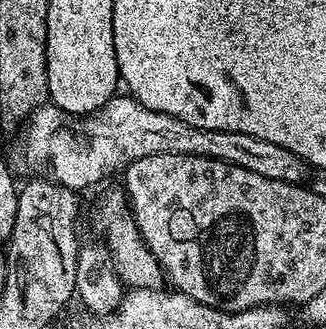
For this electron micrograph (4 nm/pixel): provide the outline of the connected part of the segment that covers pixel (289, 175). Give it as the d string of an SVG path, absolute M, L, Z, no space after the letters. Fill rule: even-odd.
M114 95L110 101L103 103L103 107L99 107L94 113L84 115L64 113L58 105L46 103L39 106L23 122L21 131L21 157L25 160L26 167L49 169L47 173L53 181L74 191L89 189L92 185L107 180L112 173L120 174L128 165L135 163L135 159L147 159L147 155L168 153L219 159L243 167L247 171L255 171L255 175L263 175L267 179L279 179L292 185L300 185L306 180L304 177L307 166L304 159L287 151L287 147L278 147L275 143L267 143L267 139L255 139L255 135L243 135L239 131L215 131L203 127L191 127L191 123L183 123L183 119L175 119L166 113L151 111L151 107L143 107L143 103L128 95Z

